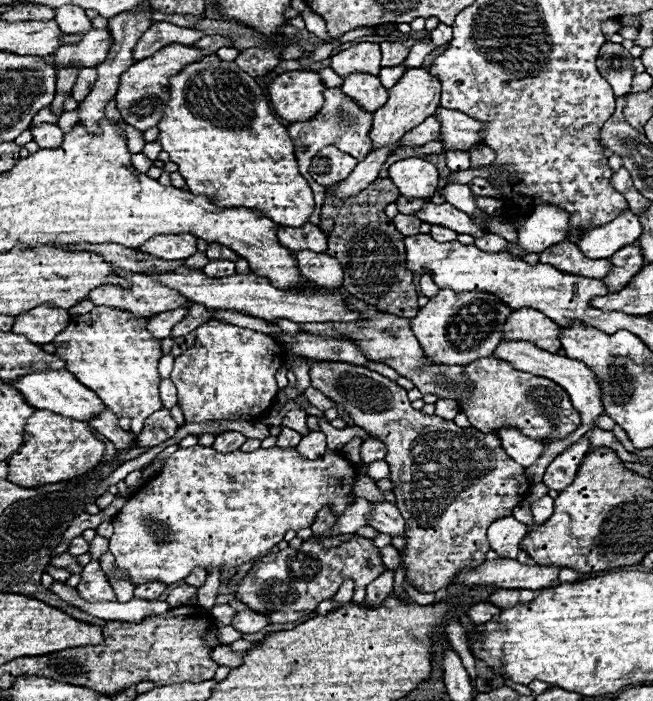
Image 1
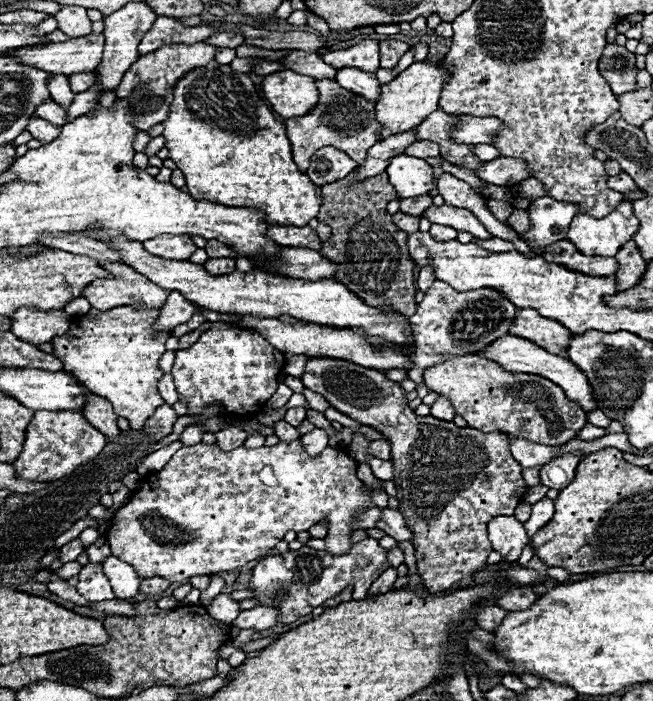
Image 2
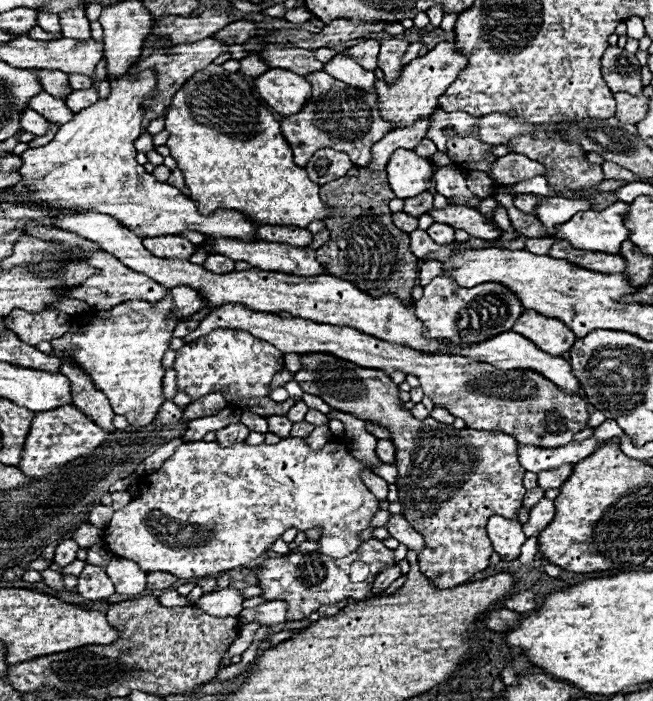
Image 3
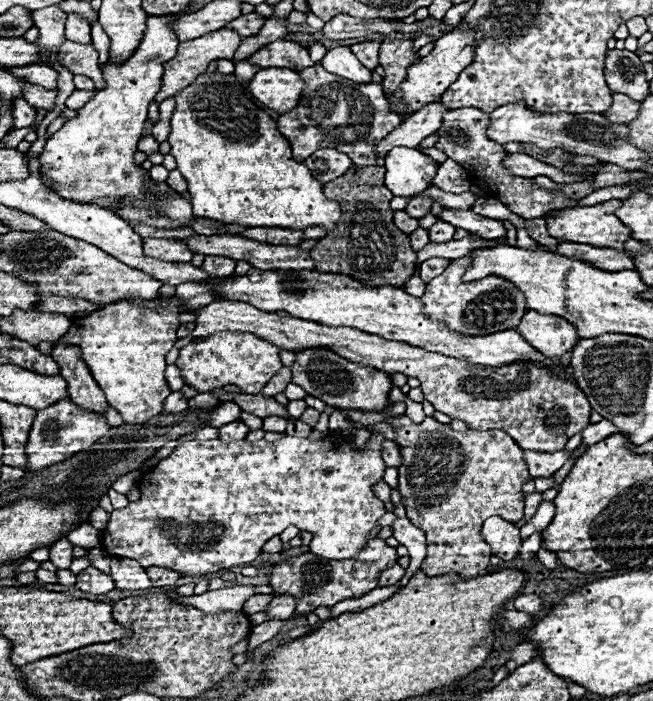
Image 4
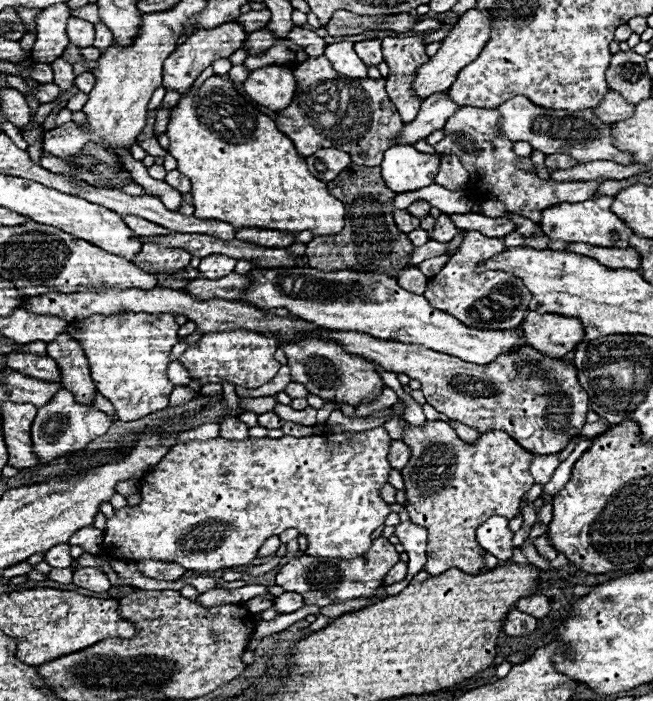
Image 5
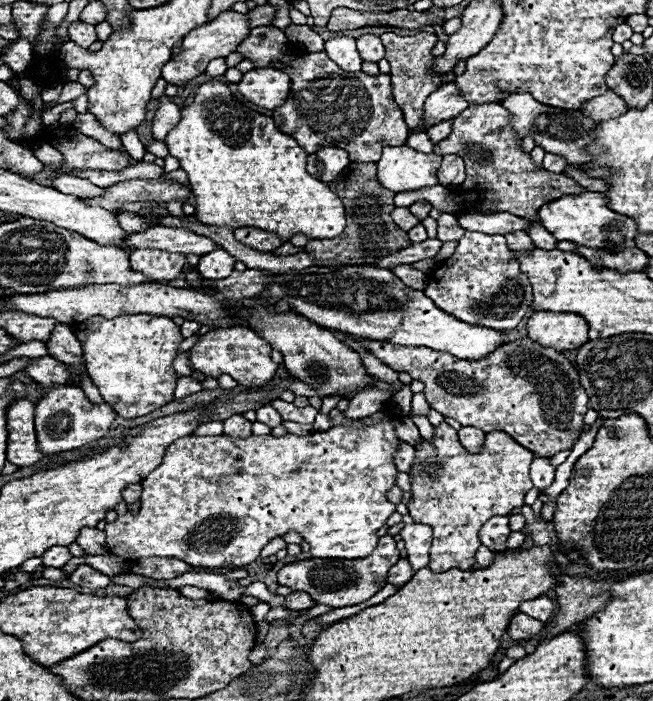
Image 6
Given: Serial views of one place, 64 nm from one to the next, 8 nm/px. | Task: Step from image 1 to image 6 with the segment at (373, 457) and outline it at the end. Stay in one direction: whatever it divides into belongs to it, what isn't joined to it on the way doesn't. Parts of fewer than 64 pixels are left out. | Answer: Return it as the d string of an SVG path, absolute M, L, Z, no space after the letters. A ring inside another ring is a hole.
M404 442L400 452L398 452L398 470L400 472L410 472L410 468L414 464L414 456L416 456L416 448Z

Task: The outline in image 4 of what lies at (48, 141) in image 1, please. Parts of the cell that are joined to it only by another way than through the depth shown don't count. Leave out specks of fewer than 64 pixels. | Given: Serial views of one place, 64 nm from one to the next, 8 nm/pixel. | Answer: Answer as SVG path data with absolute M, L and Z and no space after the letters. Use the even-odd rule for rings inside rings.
M14 98L12 118L14 118L14 128L28 128L34 124L36 110L24 98Z

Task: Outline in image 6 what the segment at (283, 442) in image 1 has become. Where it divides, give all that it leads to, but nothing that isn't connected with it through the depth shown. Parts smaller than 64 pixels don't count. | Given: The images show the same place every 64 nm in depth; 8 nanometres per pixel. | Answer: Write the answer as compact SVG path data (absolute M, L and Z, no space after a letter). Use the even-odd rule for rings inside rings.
M262 406L262 408L258 408L258 410L256 410L256 420L258 420L258 422L268 424L270 428L274 428L274 426L282 424L280 414L278 414L278 412L276 412L276 408L272 408L272 406Z

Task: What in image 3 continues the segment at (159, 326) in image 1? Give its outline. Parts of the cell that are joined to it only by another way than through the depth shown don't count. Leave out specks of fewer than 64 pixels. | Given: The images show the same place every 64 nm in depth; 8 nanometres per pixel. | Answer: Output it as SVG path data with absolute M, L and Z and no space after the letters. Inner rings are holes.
M176 286L172 290L172 298L174 298L174 316L176 316L176 320L186 320L194 312L208 306L208 302L200 298L200 292L190 288L190 286Z

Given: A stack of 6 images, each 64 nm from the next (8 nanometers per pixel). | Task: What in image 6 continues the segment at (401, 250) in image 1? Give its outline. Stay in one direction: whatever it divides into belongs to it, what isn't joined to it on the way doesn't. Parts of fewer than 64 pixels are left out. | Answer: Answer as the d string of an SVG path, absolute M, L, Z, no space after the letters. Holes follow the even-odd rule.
M350 162L342 174L332 180L330 190L338 194L344 204L346 204L346 216L348 216L348 226L342 232L342 236L334 240L308 240L304 250L314 252L318 260L324 262L340 262L340 264L362 264L368 260L362 258L376 258L376 256L386 256L392 254L400 248L410 246L410 240L404 230L400 230L394 220L392 220L392 210L394 210L394 192L386 192L376 180L376 164L364 164L364 162Z

